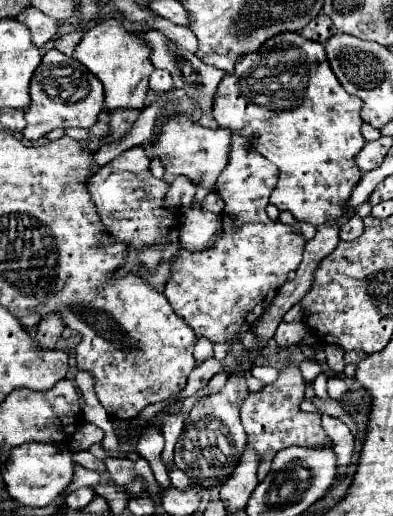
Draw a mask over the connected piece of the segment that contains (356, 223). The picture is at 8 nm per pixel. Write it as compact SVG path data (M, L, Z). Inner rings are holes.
M352 216L342 228L340 228L340 240L356 240L364 230L364 222L360 216Z

